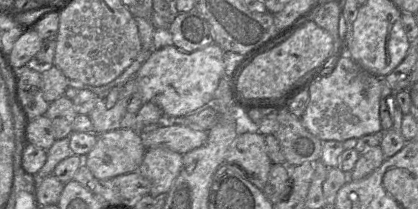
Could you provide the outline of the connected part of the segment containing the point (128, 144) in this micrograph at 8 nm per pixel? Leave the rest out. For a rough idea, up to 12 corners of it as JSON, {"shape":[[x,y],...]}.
{"shape":[[129,128],[97,136],[83,164],[99,180],[137,171],[146,148]]}

